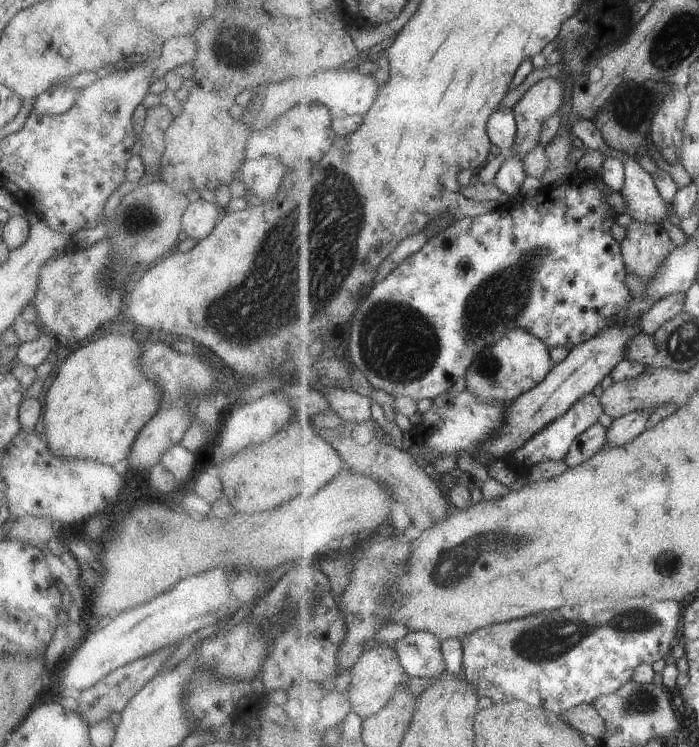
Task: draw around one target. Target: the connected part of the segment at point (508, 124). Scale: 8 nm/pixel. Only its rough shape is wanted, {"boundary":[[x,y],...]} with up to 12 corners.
{"boundary":[[513,108],[492,114],[488,132],[494,145],[512,149],[519,123]]}

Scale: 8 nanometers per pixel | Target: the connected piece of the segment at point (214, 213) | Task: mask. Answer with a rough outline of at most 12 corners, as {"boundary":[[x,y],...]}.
{"boundary":[[200,198],[182,214],[183,236],[197,243],[217,226],[217,203]]}

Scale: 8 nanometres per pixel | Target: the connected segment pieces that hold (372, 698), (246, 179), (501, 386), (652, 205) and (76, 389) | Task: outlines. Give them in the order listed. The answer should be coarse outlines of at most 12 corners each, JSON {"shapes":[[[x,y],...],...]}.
{"shapes":[[[375,643],[352,670],[352,713],[379,714],[407,680],[399,652]],[[278,158],[246,159],[237,178],[272,202],[287,172]],[[518,326],[484,348],[467,388],[512,404],[555,365],[549,345]],[[626,154],[620,190],[634,221],[664,222],[673,212],[653,174]],[[109,331],[60,364],[48,450],[112,467],[159,410],[141,335]]]}

